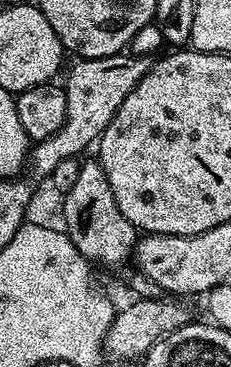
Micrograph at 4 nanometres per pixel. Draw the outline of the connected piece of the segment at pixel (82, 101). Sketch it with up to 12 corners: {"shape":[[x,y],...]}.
{"shape":[[132,53],[80,58],[65,80],[65,123],[34,142],[50,175],[98,142],[147,74]]}

